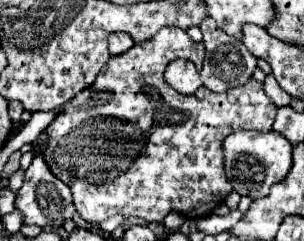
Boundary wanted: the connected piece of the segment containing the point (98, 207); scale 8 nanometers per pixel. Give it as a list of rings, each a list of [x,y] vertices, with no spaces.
[[[160,29],[152,39],[144,41],[144,45],[134,45],[126,53],[112,57],[96,81],[68,101],[66,109],[46,127],[46,163],[52,173],[70,187],[76,211],[88,223],[106,221],[116,213],[160,223],[172,209],[192,219],[208,215],[214,207],[224,203],[226,195],[232,191],[224,173],[224,137],[238,129],[272,129],[278,107],[268,99],[260,81],[252,77],[246,85],[230,89],[220,97],[206,87],[200,87],[194,95],[182,95],[166,85],[162,77],[166,65],[178,57],[202,69],[204,45],[192,41],[184,29]]]

